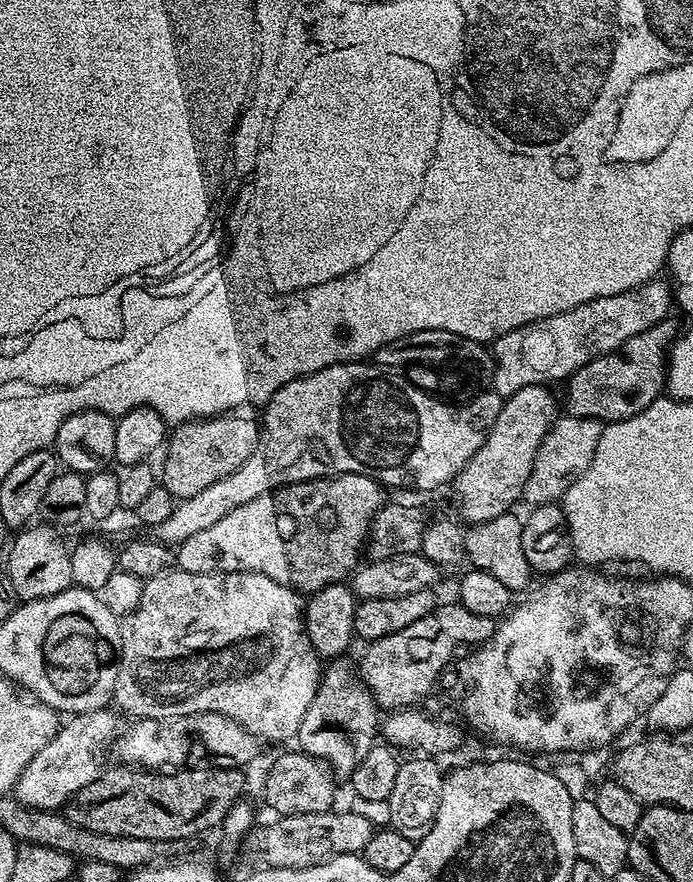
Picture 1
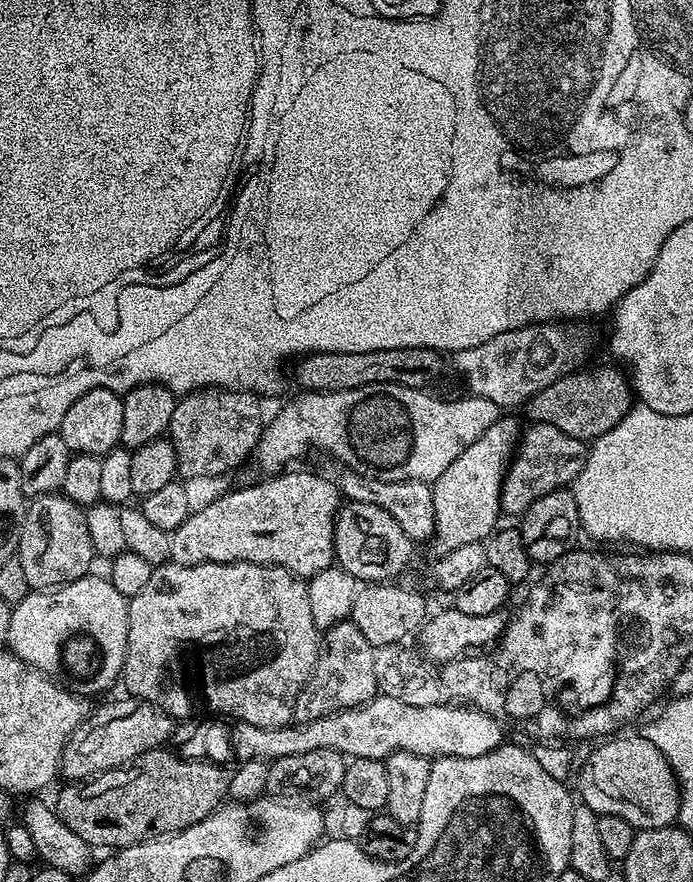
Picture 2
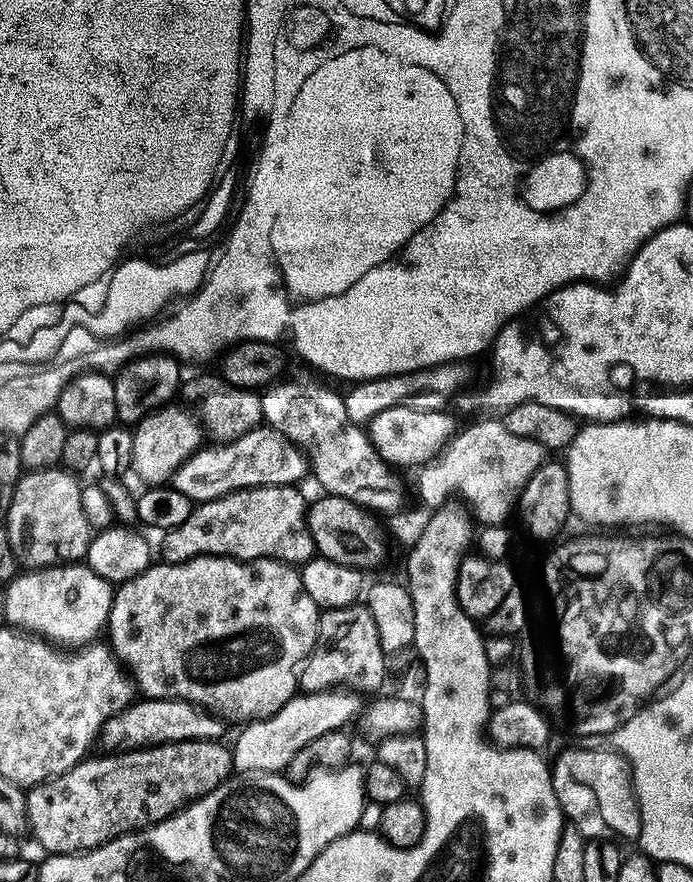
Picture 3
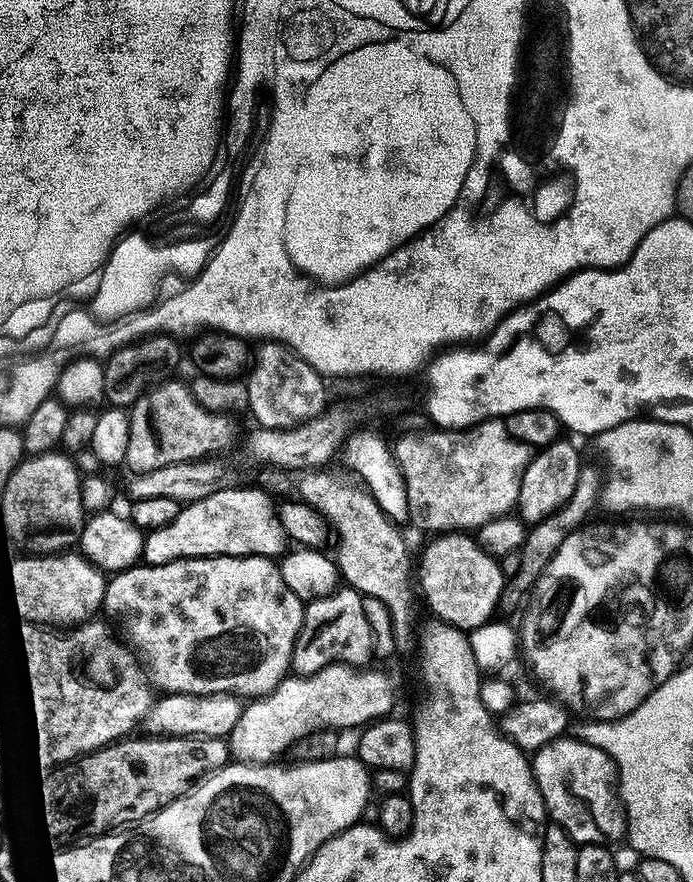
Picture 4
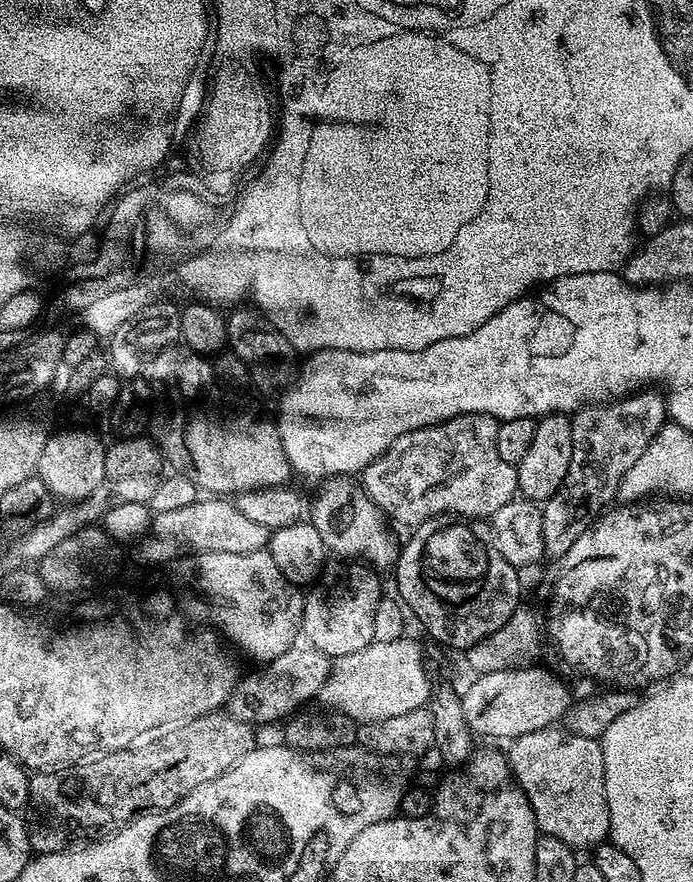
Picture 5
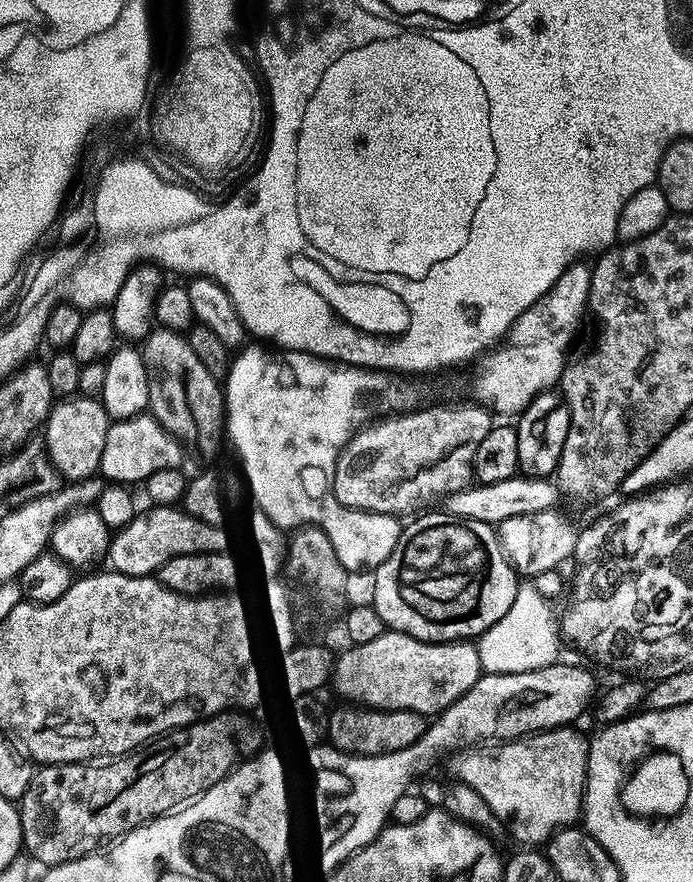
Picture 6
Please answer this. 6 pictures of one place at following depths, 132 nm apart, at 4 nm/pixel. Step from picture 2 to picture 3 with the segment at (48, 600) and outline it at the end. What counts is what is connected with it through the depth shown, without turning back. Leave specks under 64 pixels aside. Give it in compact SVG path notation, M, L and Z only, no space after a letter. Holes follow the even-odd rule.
M84 562L58 564L55 568L38 568L25 571L15 578L9 579L6 589L7 623L25 633L35 634L60 646L91 645L99 637L96 635L100 631L102 633L105 631L108 615L112 612L113 585L103 580L98 574L94 574L94 570Z

